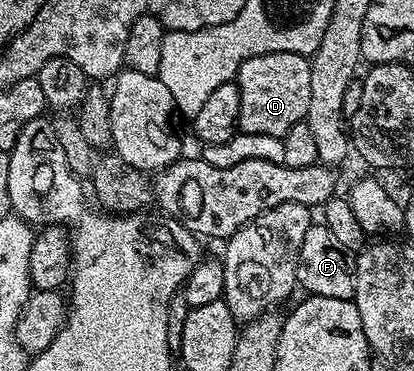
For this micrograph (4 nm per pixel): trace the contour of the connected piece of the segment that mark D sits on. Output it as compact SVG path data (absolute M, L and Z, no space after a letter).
M267 53L244 59L237 68L235 82L241 89L238 128L246 135L283 137L291 125L305 119L311 105L310 60L295 53Z

